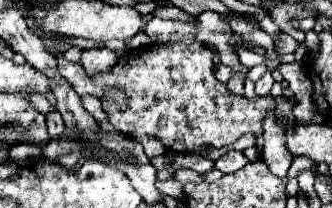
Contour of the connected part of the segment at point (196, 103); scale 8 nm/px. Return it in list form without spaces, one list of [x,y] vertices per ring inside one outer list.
[[[166,42],[154,44],[150,50],[134,52],[124,58],[120,68],[102,76],[88,76],[82,66],[68,62],[62,54],[58,58],[60,74],[76,88],[80,96],[90,94],[104,100],[108,88],[120,88],[128,100],[108,108],[110,124],[126,134],[146,134],[160,140],[172,152],[190,152],[206,156],[208,150],[232,146],[242,134],[262,132],[266,112],[274,112],[276,102],[272,96],[248,100],[236,96],[226,84],[214,76],[212,50],[202,42]]]

